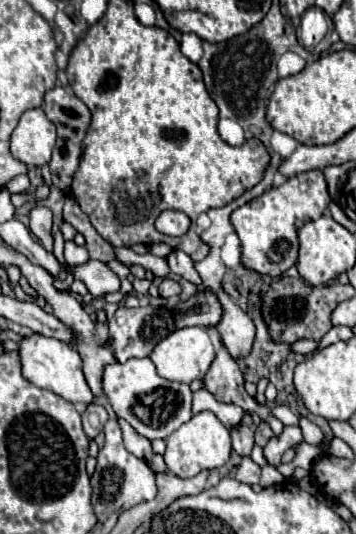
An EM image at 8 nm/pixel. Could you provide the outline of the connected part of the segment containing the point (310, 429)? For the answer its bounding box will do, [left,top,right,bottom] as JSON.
[299,418,325,446]

